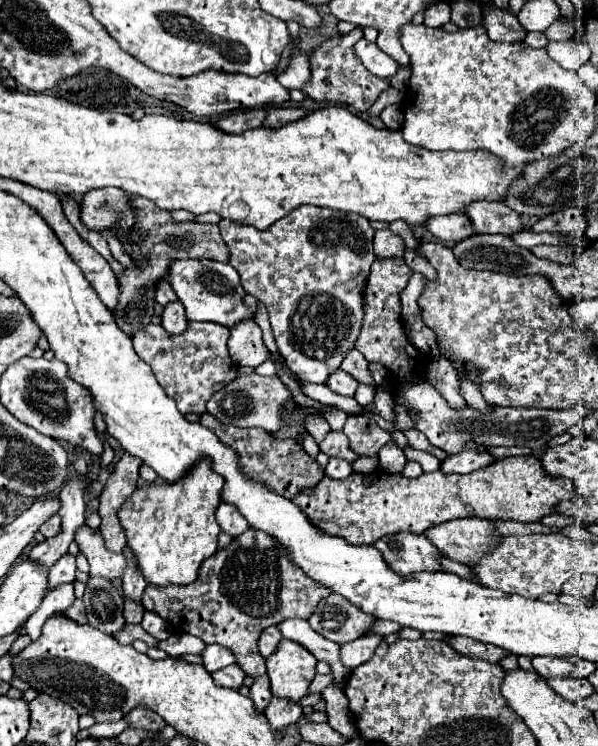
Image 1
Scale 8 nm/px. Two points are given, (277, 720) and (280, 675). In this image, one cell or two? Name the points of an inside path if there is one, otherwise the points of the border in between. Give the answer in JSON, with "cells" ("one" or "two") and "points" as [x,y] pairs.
{"cells":"two","points":[[273,695],[300,703]]}

